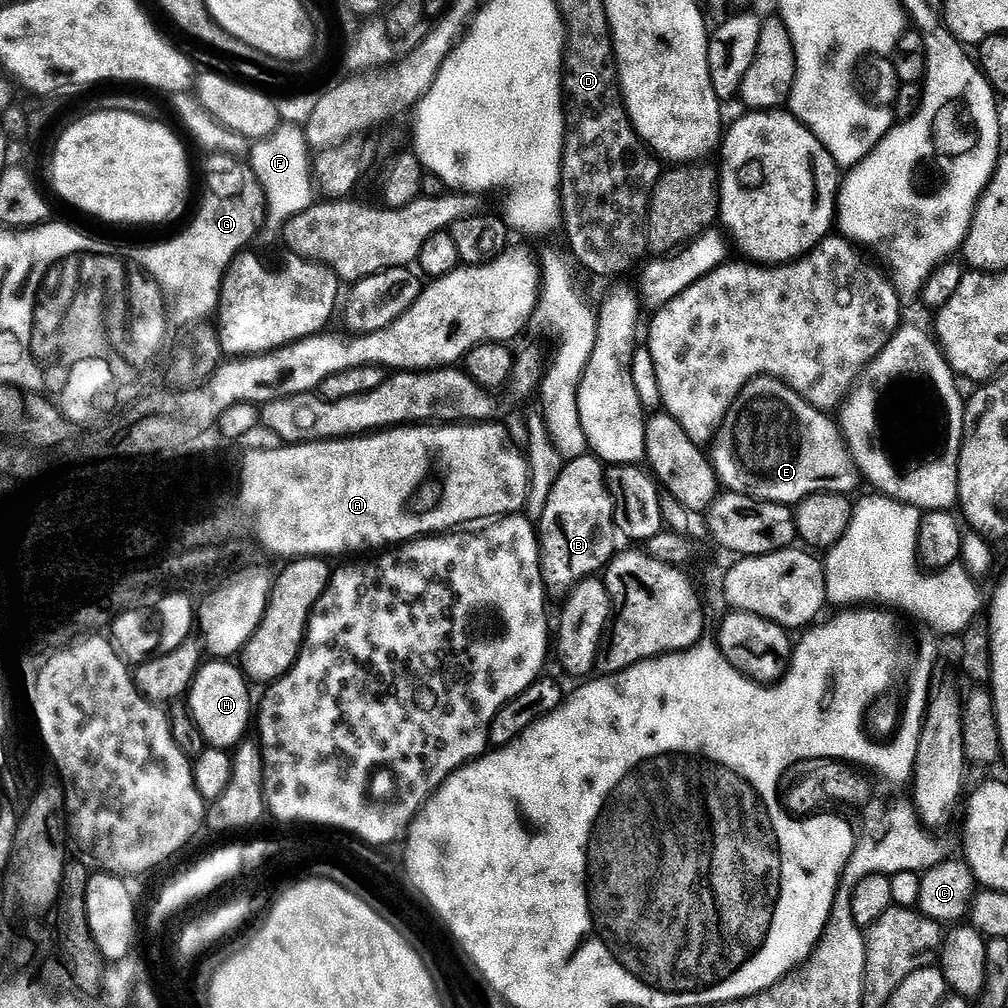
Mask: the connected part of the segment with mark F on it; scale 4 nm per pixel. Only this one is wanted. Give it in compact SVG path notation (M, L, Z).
M282 122L275 131L264 137L263 140L255 141L253 150L248 157L248 163L255 172L259 184L263 186L265 198L264 223L266 228L261 227L257 231L256 244L262 248L268 248L279 243L280 233L292 218L304 213L315 203L316 188L312 175L312 162L308 160L310 149L307 142L307 133L300 125Z

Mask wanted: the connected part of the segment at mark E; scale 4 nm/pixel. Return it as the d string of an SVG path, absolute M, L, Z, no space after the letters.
M755 376L740 395L735 396L724 414L724 421L714 433L711 441L710 461L716 472L716 479L729 492L737 492L766 503L795 506L815 492L839 492L852 494L861 476L853 464L845 447L844 438L831 415L815 408L784 383L773 380L771 376Z

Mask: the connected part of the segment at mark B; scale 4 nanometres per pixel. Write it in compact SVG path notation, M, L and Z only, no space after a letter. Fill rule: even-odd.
M587 454L563 465L553 489L550 490L545 514L540 519L540 530L543 563L558 565L558 576L562 580L566 579L567 585L571 586L577 580L595 577L607 569L608 563L618 552L618 533L604 461Z

